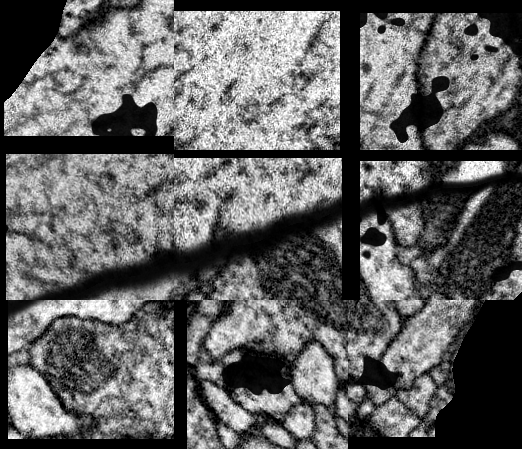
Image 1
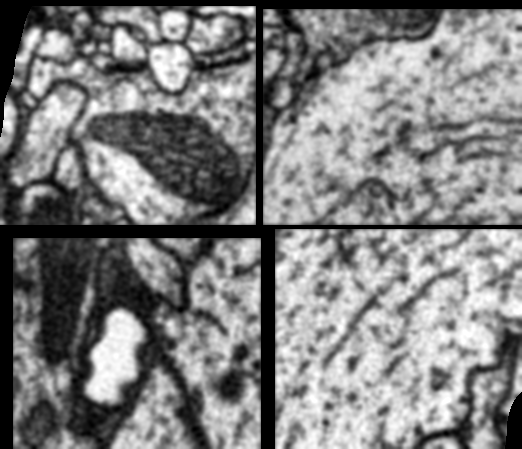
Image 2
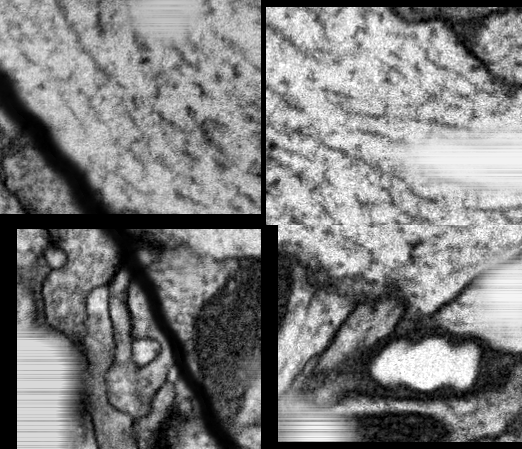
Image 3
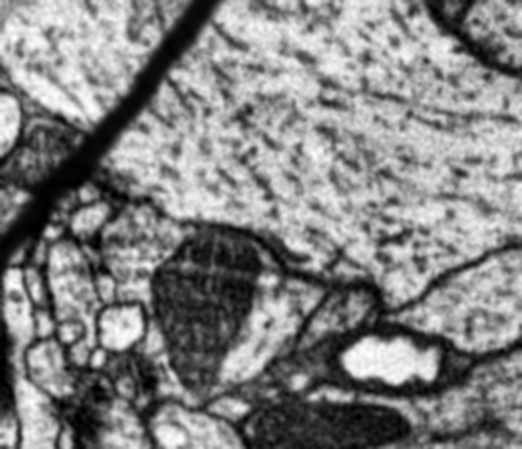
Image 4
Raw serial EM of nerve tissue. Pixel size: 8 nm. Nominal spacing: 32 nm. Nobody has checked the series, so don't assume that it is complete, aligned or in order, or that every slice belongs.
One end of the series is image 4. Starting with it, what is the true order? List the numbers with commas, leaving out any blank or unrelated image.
4, 3, 1, 2

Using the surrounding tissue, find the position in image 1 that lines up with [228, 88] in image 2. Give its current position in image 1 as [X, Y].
[262, 322]

